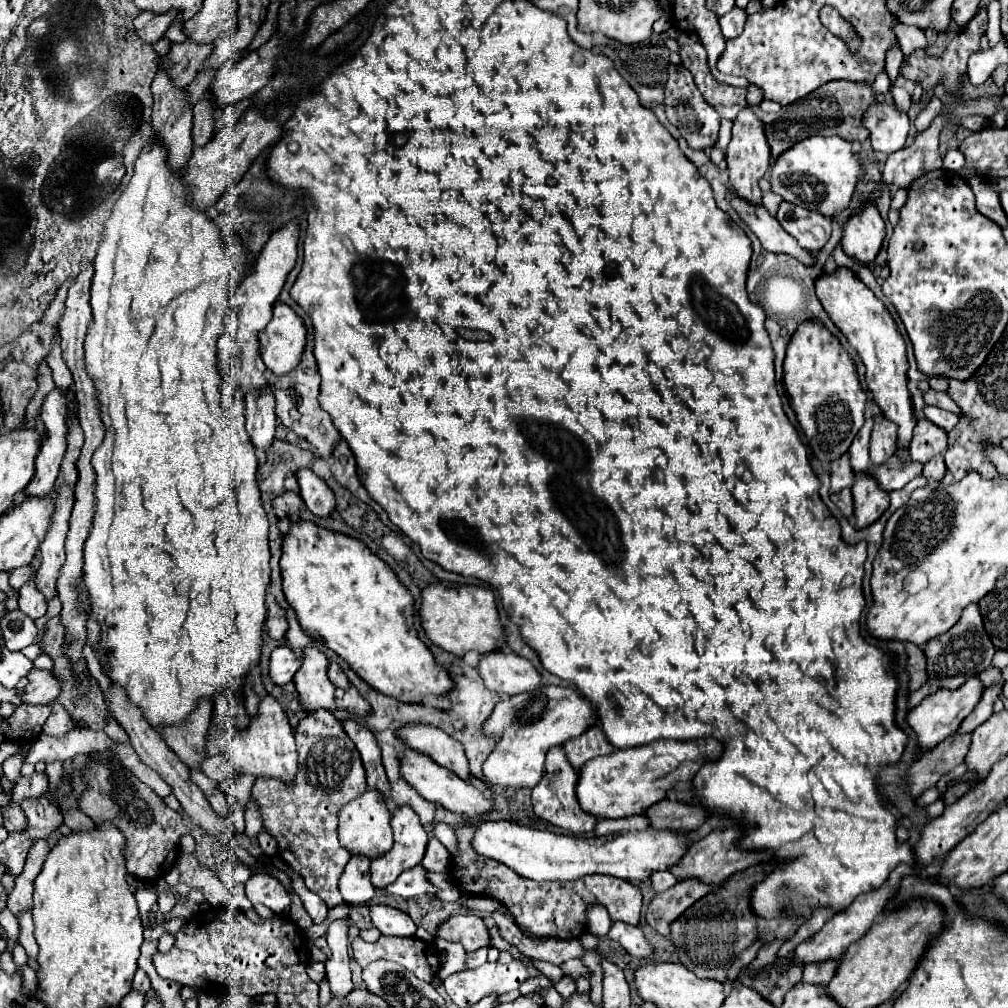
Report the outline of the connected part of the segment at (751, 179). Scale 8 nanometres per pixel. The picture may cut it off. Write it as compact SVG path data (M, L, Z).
M749 107L743 109L733 123L733 137L727 145L725 161L727 161L727 169L729 169L729 183L731 183L731 189L735 191L735 195L749 201L751 205L761 205L763 191L759 189L759 179L765 177L765 173L771 165L771 157L769 157L769 145L767 145L767 137L763 131L763 123L755 117L755 113Z

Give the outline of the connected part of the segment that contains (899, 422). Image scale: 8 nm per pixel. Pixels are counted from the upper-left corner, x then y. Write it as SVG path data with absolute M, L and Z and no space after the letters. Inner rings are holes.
M837 269L833 275L823 275L817 281L817 297L831 321L859 353L865 365L867 389L873 393L873 401L879 405L883 415L897 425L897 451L905 451L909 447L917 417L913 415L911 393L907 389L909 363L905 355L905 341L891 313L849 269Z

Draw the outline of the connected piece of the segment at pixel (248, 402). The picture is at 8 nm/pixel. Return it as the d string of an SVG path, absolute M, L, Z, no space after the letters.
M261 389L259 393L247 393L245 395L245 429L249 435L249 441L265 453L275 435L275 399L271 389Z

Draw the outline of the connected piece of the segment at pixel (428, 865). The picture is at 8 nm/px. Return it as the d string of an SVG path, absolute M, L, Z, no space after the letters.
M433 837L433 839L429 839L427 853L425 853L421 865L433 873L447 873L449 865L451 865L451 853L439 843L439 839Z

